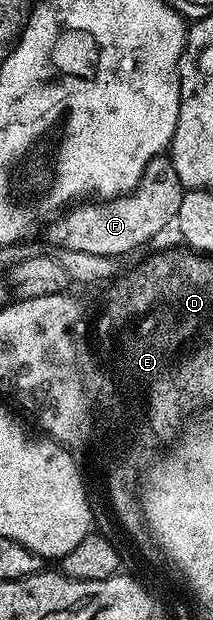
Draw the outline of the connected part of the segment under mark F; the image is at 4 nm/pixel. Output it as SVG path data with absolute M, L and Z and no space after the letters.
M169 157L153 158L146 165L135 190L109 200L90 200L87 206L78 206L75 210L67 209L67 214L59 222L51 224L49 241L65 249L113 259L113 254L126 254L152 241L169 222L171 225L178 217L183 193L182 181L176 176L176 168L170 163Z

